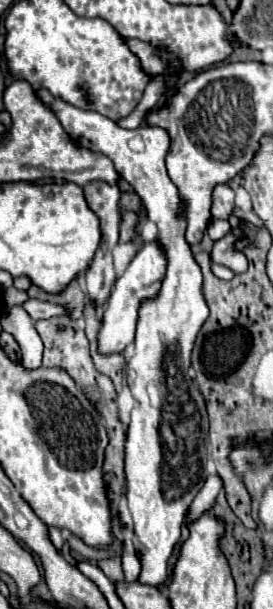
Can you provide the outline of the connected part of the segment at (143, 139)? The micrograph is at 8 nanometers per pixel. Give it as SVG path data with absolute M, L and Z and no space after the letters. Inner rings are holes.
M38 91L38 97L52 109L56 111L56 117L60 119L64 131L74 139L76 145L86 147L90 151L104 153L106 157L112 159L116 171L134 187L138 197L142 199L146 207L146 215L150 221L156 223L158 233L154 241L162 247L164 257L166 257L166 273L162 279L162 287L154 299L144 299L140 303L138 311L138 327L136 327L136 341L134 341L134 357L126 365L126 383L136 399L136 407L132 409L130 417L130 427L126 435L126 501L128 509L132 513L134 521L134 533L140 541L140 577L138 583L142 585L152 585L160 591L166 589L168 581L168 559L174 551L174 547L180 543L180 529L184 523L184 515L196 497L196 493L204 485L204 465L208 459L206 451L206 435L208 435L208 413L206 413L206 403L202 393L196 389L194 381L188 377L188 367L190 367L190 351L194 347L194 339L202 327L202 323L208 317L208 305L202 293L202 273L200 267L190 251L190 245L184 237L186 233L186 209L184 209L184 199L180 197L178 187L170 181L164 165L166 151L170 147L170 137L164 129L160 127L148 127L142 125L138 129L122 129L116 125L116 121L96 113L96 111L80 111L68 103L62 103L54 99L48 91Z

